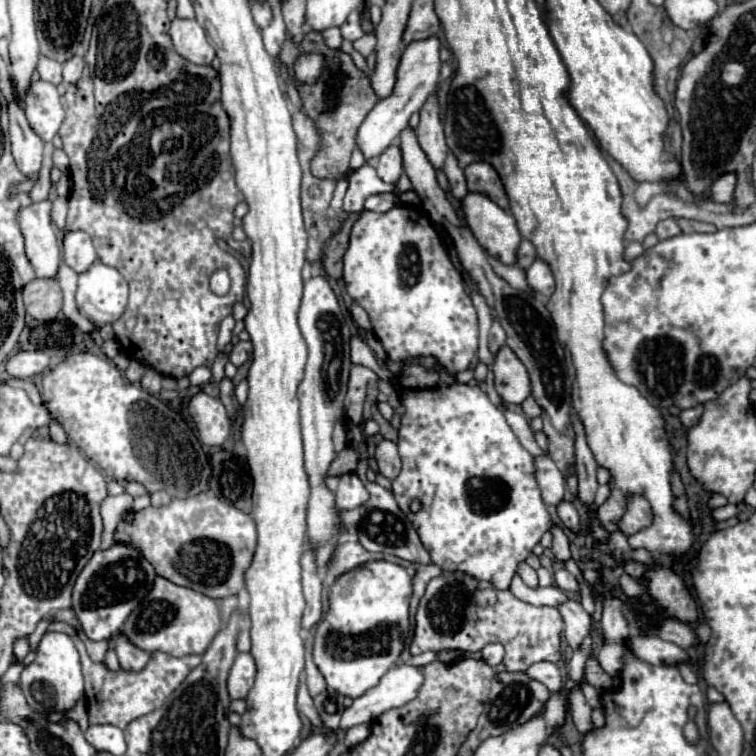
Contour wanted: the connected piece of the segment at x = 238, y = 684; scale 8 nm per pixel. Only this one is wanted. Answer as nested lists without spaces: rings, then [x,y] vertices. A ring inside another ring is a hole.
[[[238,654],[228,676],[228,694],[230,698],[246,698],[256,676],[256,664],[250,654]]]

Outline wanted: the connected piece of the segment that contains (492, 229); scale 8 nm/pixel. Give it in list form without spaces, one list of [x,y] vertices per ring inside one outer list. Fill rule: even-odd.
[[[468,192],[464,196],[462,208],[466,222],[480,246],[500,262],[514,264],[516,248],[520,244],[516,218],[508,210],[496,206],[496,202],[492,202],[492,198],[488,198],[486,194]]]

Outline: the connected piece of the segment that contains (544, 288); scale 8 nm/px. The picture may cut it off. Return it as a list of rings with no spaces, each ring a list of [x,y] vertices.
[[[536,258],[534,264],[526,270],[526,278],[528,278],[528,284],[530,284],[532,290],[544,294],[546,298],[552,294],[552,290],[554,290],[554,278],[552,278],[550,266],[544,260]]]

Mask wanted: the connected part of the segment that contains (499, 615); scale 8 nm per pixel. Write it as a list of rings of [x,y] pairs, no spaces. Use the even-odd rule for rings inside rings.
[[[454,572],[454,578],[438,576],[428,582],[424,596],[420,598],[418,610],[416,610],[416,628],[414,638],[410,644],[410,654],[422,654],[426,650],[464,650],[464,652],[476,652],[482,650],[490,642],[500,642],[506,648],[504,654],[504,666],[508,672],[524,672],[534,662],[558,662],[560,660],[560,634],[562,634],[562,618],[556,608],[552,606],[532,606],[522,600],[518,600],[510,590],[496,590],[490,582],[478,582],[476,578]]]

